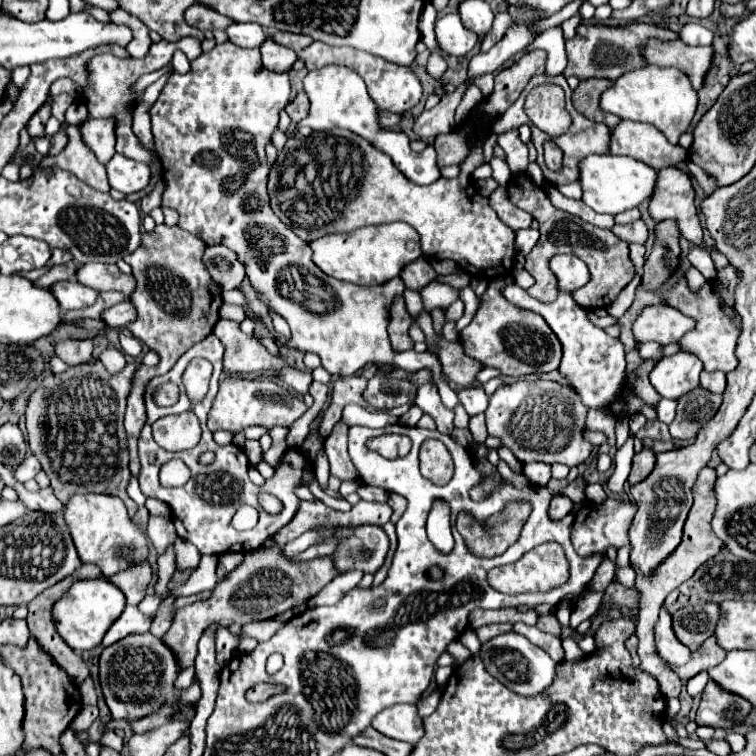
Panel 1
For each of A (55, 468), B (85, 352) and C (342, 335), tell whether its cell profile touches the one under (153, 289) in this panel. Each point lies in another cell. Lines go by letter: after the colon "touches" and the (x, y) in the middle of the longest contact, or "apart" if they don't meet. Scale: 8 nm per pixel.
A: touches (124, 426)
B: apart
C: touches (192, 234)

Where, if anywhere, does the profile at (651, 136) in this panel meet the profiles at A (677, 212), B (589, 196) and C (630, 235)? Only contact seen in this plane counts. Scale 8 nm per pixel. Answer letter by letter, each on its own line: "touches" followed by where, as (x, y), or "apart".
A: touches (666, 167)
B: touches (635, 159)
C: apart

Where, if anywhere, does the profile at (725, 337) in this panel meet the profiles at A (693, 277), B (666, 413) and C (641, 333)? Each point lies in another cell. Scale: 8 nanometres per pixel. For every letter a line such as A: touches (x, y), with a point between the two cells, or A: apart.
A: touches (690, 289)
B: apart
C: touches (685, 315)

